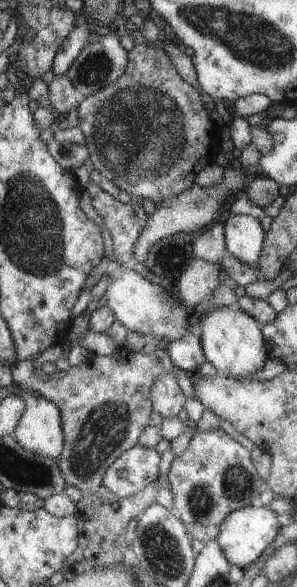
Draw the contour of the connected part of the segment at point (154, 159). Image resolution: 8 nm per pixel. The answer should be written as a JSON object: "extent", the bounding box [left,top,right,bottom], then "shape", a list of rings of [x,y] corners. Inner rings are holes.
{"extent":[77,42,223,206],"shape":[[[164,42],[136,45],[129,51],[129,58],[126,73],[118,81],[85,97],[77,109],[78,125],[85,134],[90,152],[90,158],[82,166],[96,169],[119,190],[129,191],[157,206],[164,199],[178,197],[192,189],[196,185],[198,173],[216,163],[218,154],[223,151],[223,130],[208,115],[197,88],[184,81],[178,69],[175,69]]]}

